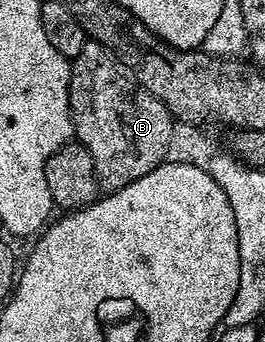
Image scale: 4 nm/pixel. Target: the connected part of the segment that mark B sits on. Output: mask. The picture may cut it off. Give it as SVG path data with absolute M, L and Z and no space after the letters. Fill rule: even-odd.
M90 40L81 48L81 52L77 53L75 58L70 59L71 75L69 76L69 108L71 109L71 124L73 127L74 137L89 152L89 156L93 160L93 168L95 169L94 179L98 189L103 192L118 192L126 188L129 184L136 182L141 176L145 176L149 172L153 172L153 168L157 168L166 159L167 145L169 144L171 132L173 129L173 115L168 110L166 104L162 102L158 96L150 94L149 91L140 88L136 82L132 82L130 77L117 65L114 58L108 54L105 47Z

